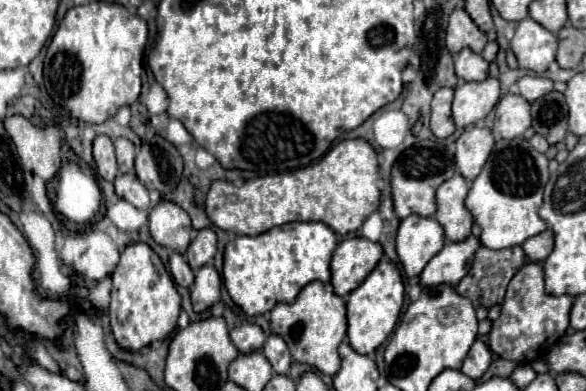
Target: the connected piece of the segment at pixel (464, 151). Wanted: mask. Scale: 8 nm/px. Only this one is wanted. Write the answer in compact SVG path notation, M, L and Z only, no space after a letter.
M470 126L456 140L456 168L458 172L472 182L480 168L484 168L490 152L494 148L494 136L488 128Z

